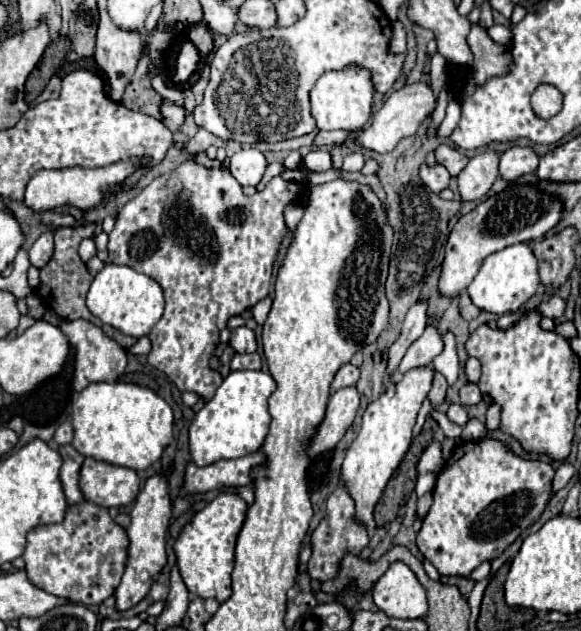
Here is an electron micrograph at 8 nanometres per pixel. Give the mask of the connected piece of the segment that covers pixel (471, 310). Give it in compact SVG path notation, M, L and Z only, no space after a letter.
M462 291L462 293L458 295L458 305L460 305L460 315L462 315L464 319L468 319L468 321L476 319L478 313L480 313L480 309L472 303L472 299L468 297L466 291Z

